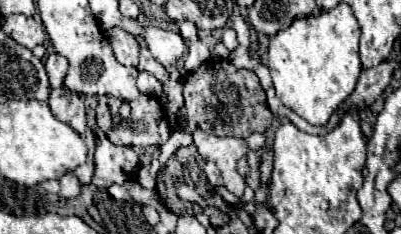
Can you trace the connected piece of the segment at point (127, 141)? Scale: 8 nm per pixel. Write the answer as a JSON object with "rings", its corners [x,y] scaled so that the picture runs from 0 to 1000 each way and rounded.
{"rings":[[[347,406],[347,423],[327,432],[327,500],[322,517],[302,526],[302,543],[284,543],[277,504],[267,500],[272,419],[249,410],[239,462],[242,534],[277,611],[287,620],[406,620],[421,577],[426,543],[411,509],[411,474],[392,415]]]}

